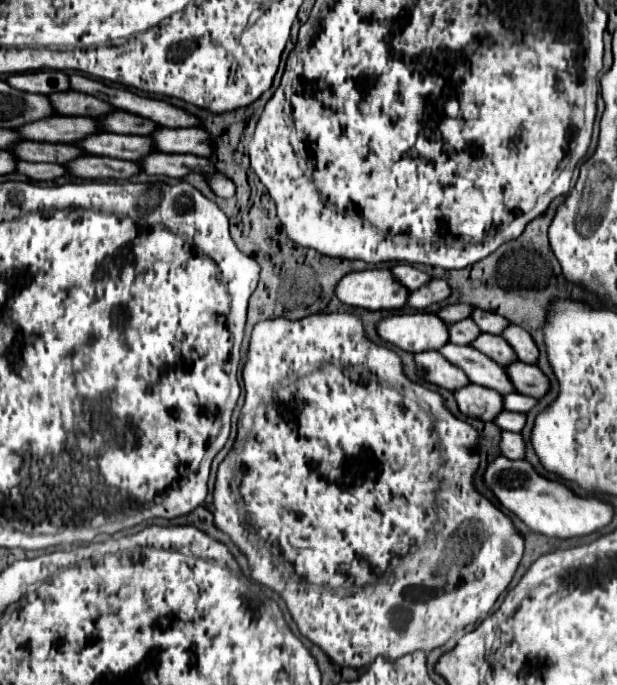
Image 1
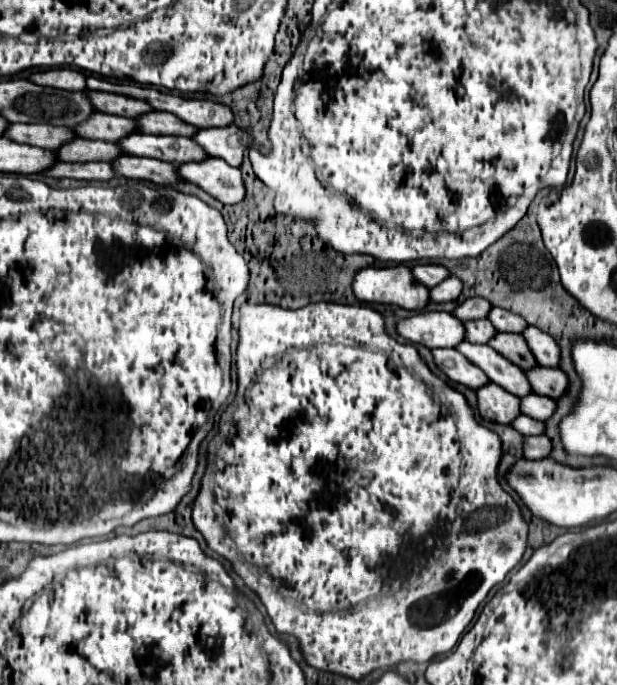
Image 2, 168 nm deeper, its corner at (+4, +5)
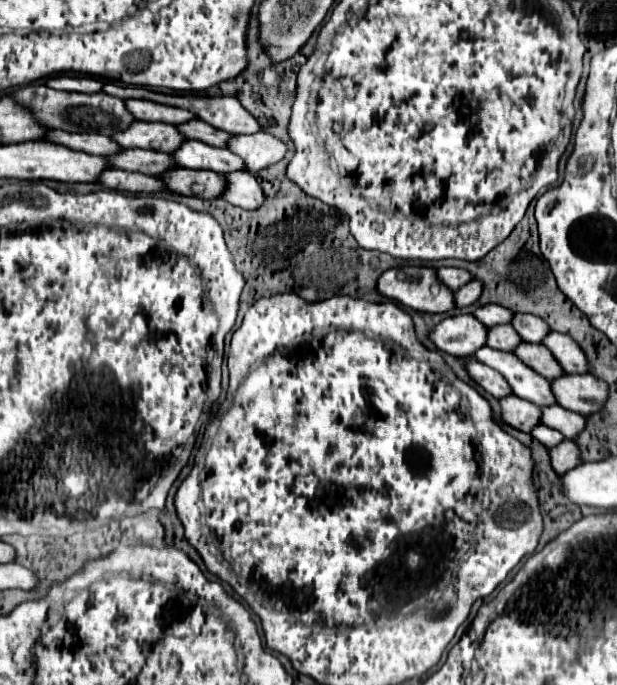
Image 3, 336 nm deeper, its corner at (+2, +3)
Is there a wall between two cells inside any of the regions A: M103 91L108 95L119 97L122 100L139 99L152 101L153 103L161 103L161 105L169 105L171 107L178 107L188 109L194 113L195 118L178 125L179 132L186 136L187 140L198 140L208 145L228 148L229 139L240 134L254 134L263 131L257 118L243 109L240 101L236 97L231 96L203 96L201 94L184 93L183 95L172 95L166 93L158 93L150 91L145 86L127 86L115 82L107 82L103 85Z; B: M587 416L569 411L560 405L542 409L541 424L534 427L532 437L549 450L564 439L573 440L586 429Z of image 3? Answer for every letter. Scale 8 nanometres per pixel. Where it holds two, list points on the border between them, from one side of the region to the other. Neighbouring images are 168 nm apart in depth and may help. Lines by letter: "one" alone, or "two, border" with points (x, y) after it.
A: two, border (195, 118), (199, 117), (214, 127), (235, 135)
B: two, border (540, 424), (545, 424), (559, 430), (565, 438)

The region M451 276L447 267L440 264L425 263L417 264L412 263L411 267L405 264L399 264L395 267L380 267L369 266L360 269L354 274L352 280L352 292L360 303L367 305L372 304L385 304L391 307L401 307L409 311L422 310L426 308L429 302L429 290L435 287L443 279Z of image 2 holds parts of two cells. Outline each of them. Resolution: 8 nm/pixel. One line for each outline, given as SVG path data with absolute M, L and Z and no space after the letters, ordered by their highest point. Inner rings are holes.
M412 263L410 268L415 281L428 287L428 290L438 285L443 279L447 279L451 276L448 268L440 264L425 263L419 265L417 263Z
M405 264L380 268L378 268L378 266L369 266L360 269L360 271L354 274L352 292L354 292L354 296L356 296L356 299L358 299L360 303L367 305L379 303L414 311L422 310L430 304L428 287L415 281L411 273L411 268Z

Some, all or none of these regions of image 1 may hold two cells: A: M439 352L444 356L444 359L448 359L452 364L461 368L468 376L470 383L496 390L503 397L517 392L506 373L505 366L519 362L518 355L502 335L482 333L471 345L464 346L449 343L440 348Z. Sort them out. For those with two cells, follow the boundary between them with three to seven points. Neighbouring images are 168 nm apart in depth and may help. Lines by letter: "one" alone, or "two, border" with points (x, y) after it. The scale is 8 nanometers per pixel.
A: two, border (470, 345), (487, 355), (504, 367)

